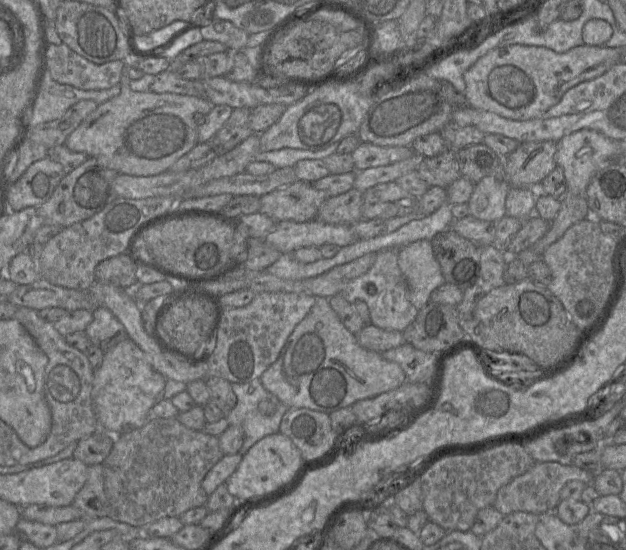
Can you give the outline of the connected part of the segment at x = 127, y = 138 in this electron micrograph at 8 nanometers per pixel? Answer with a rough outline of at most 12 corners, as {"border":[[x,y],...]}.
{"border":[[120,94],[68,136],[118,174],[157,175],[198,144],[205,97]]}

